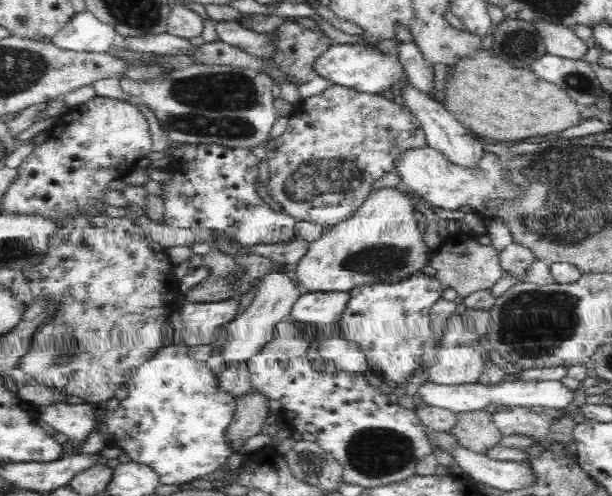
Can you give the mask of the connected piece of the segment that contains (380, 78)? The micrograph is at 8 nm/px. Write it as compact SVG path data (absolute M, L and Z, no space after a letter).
M351 43L334 44L324 51L314 61L314 74L330 80L332 84L371 95L390 91L392 86L396 87L398 81L406 77L406 72L402 70L402 64L400 64L396 51L378 52L371 46L366 48L365 45Z

